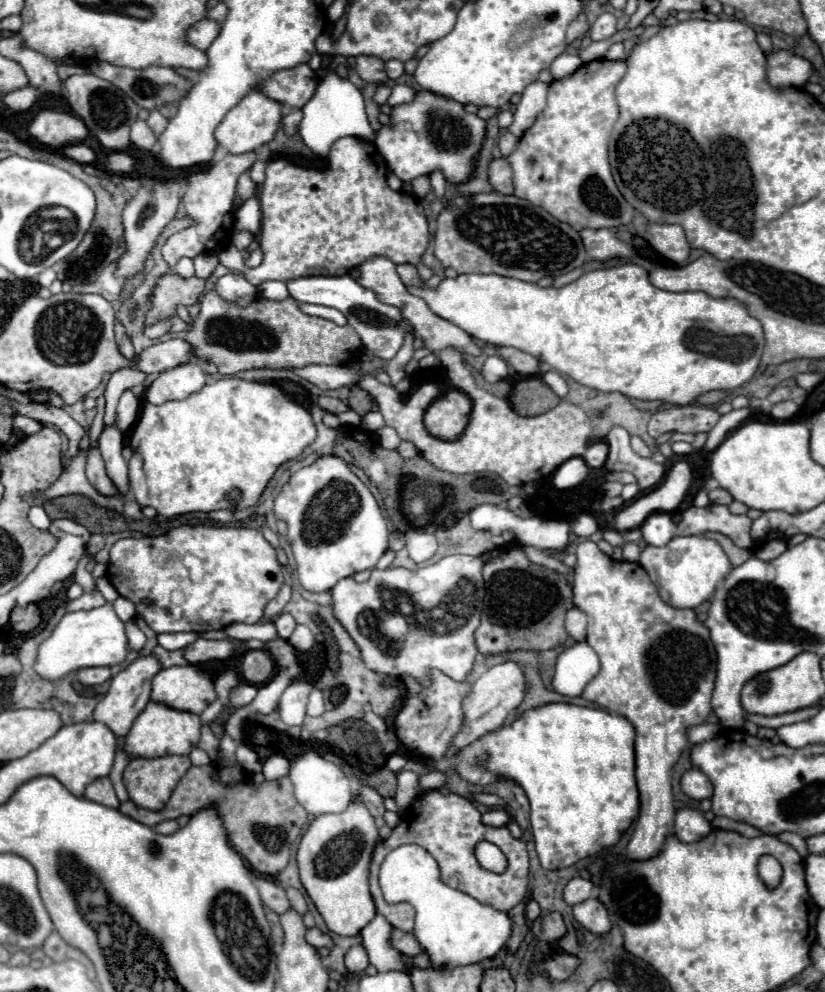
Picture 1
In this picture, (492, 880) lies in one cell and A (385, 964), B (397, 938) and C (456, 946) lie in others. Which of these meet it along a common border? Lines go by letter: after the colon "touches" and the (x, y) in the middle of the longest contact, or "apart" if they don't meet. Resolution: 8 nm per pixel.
A: touches (385, 919)
B: touches (402, 930)
C: touches (379, 884)

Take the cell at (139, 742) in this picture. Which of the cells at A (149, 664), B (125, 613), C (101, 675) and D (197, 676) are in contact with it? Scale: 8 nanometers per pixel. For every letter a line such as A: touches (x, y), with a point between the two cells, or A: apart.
A: touches (135, 719)
B: apart
C: apart
D: touches (173, 708)

